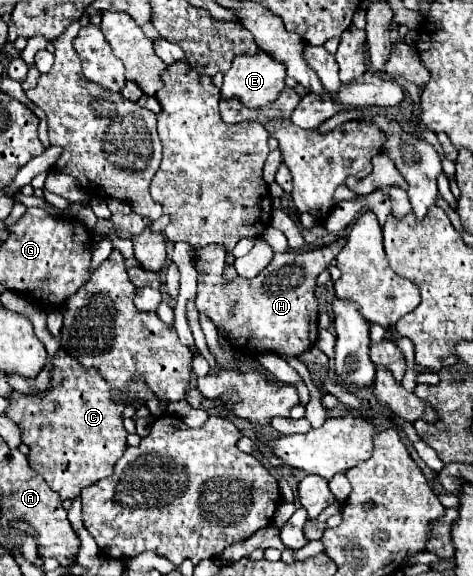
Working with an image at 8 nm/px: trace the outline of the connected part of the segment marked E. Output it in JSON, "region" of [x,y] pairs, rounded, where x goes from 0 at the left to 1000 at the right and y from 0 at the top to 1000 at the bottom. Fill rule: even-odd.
{"region":[[[554,87],[537,97],[499,97],[490,104],[490,118],[474,128],[469,170],[482,174],[499,167],[524,188],[562,184],[562,181],[575,181],[600,156],[600,135],[605,135],[605,115],[592,104],[579,104],[575,97],[562,97],[562,90]]]}

